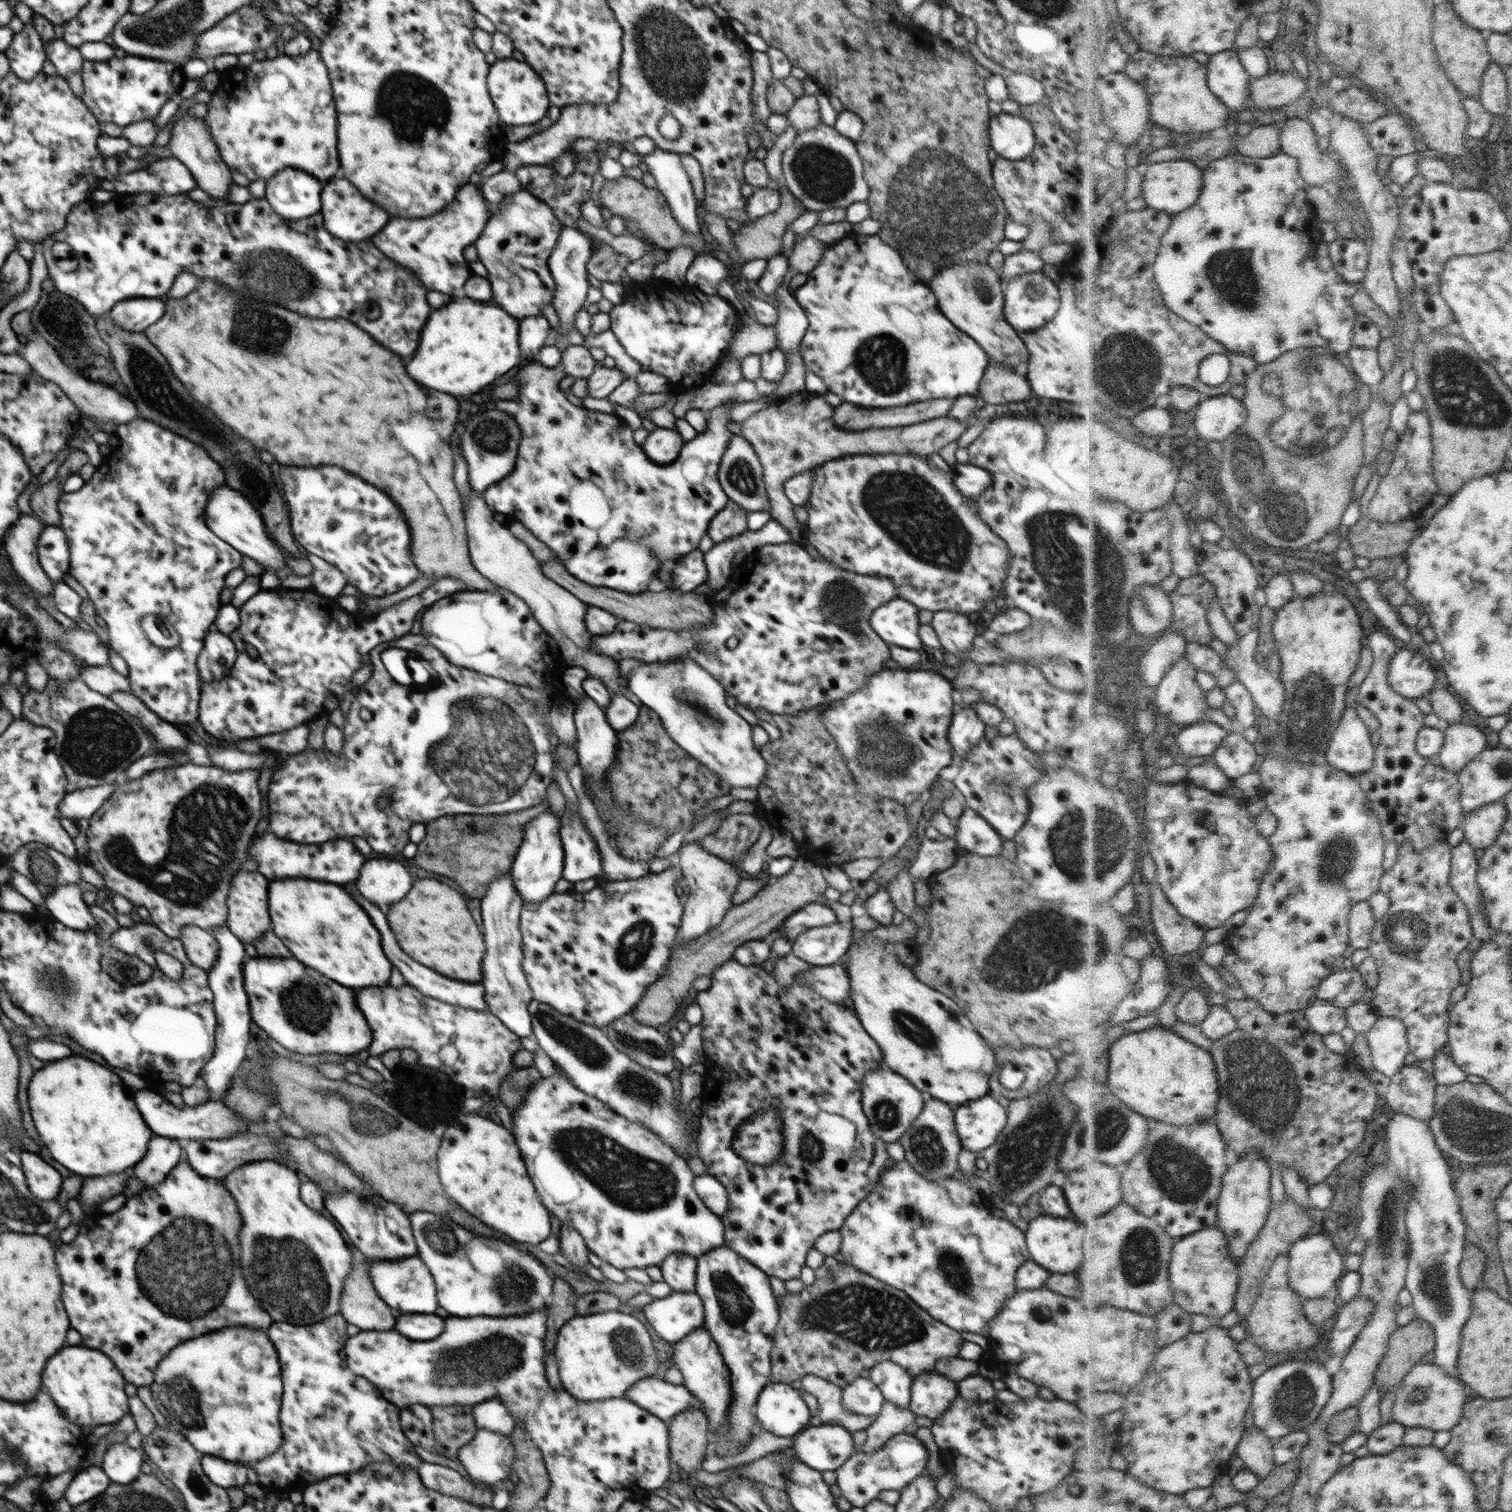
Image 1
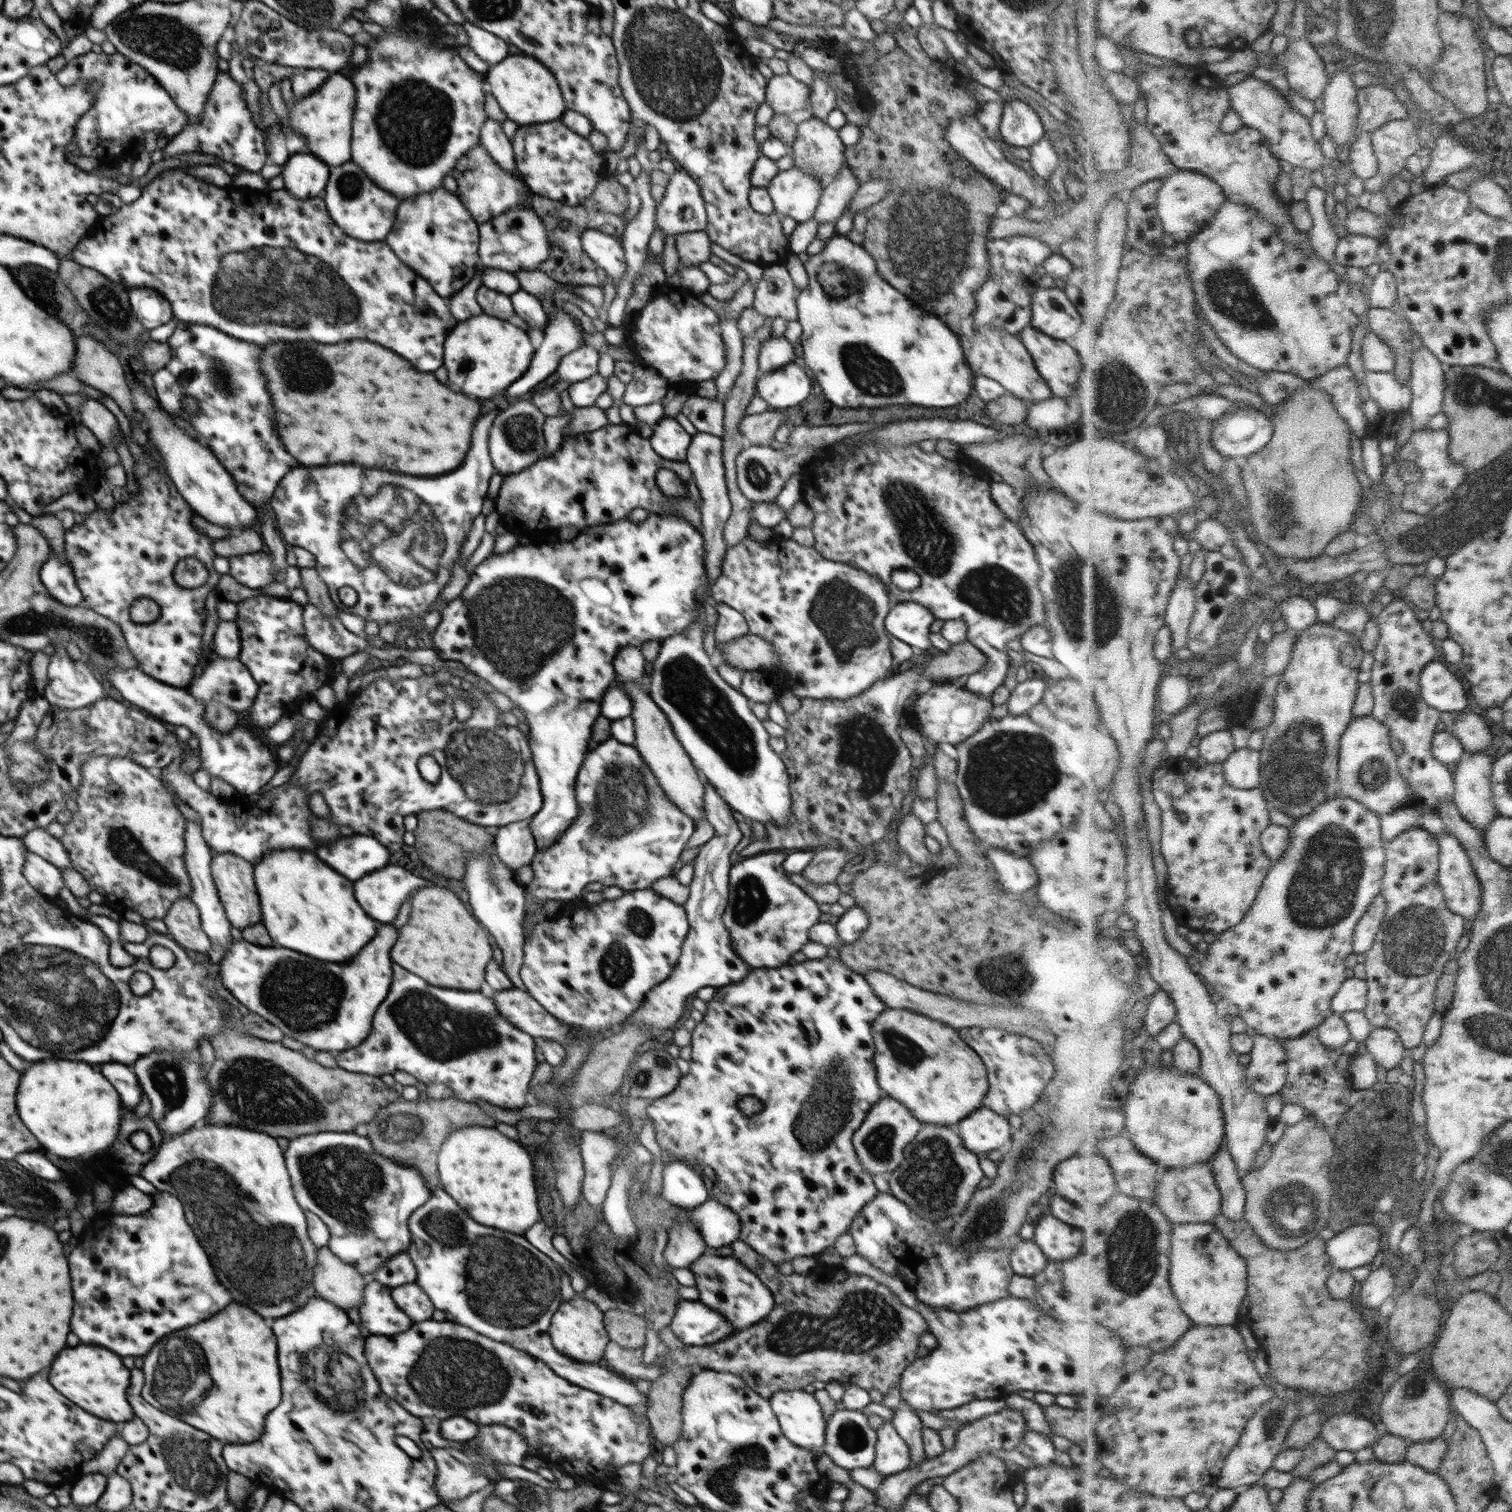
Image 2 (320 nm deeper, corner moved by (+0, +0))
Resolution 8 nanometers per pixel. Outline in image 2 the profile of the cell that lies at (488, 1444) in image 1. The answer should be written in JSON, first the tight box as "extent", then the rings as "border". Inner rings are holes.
{"extent":[431,1448,493,1506],"border":[[[439,1448],[432,1449],[431,1454],[438,1470],[436,1493],[441,1504],[448,1506],[455,1500],[463,1500],[493,1482],[461,1450]]]}

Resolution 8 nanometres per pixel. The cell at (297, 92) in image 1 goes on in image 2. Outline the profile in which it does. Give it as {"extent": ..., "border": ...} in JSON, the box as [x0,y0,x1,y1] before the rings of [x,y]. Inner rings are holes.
{"extent":[289,73,357,167],"border":[[[334,73],[314,93],[294,98],[296,103],[289,109],[290,128],[306,137],[308,141],[306,152],[329,164],[330,167],[351,161],[351,132],[357,96],[349,76],[346,73]]]}

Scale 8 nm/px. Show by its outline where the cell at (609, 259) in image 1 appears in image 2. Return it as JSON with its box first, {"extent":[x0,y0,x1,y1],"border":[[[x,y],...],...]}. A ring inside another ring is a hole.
{"extent":[530,194,627,288],"border":[[[537,194],[530,199],[531,207],[541,218],[547,232],[548,242],[551,245],[551,253],[543,263],[539,264],[539,269],[558,282],[575,286],[588,285],[602,288],[608,274],[584,252],[581,234],[585,230],[592,229],[599,230],[604,234],[622,237],[627,223],[621,220],[619,216],[609,212],[598,212],[591,208],[586,208],[583,204],[566,206],[558,200],[550,200]]]}

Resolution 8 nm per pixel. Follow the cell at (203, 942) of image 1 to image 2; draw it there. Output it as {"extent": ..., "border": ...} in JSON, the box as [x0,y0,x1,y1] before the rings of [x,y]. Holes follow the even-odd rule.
{"extent":[163,897,212,956],"border":[[[191,897],[176,899],[163,918],[167,926],[167,935],[181,947],[194,950],[198,956],[204,956],[212,946],[210,937],[204,932],[198,907]]]}

